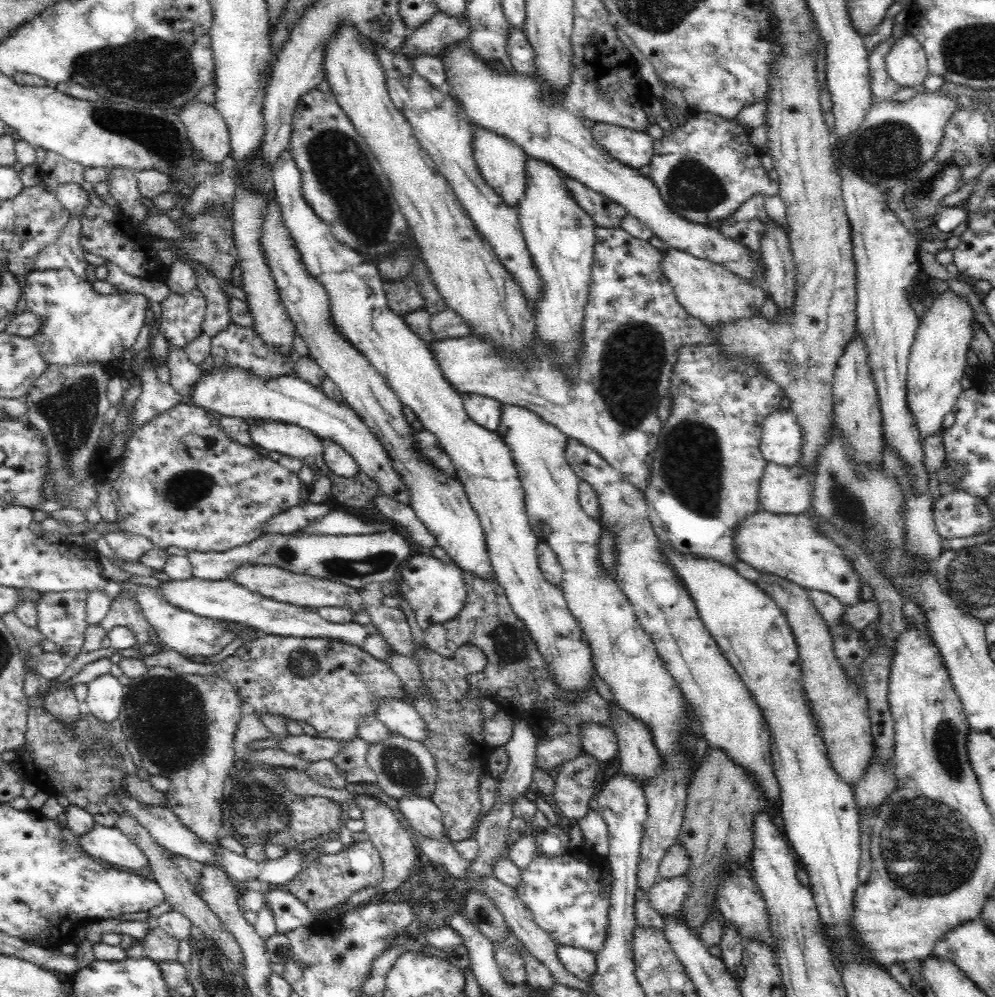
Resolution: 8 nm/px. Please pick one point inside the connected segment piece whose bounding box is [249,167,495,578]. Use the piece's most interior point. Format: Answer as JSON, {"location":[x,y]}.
{"location":[440,502]}

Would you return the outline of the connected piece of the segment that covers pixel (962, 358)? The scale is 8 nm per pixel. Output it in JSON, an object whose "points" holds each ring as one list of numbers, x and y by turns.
{"points":[[938,294,919,320,908,362,907,400,922,441,943,431,944,416,953,412,963,391,961,379,967,366,966,348,970,348,974,336,973,330,970,330,973,320,972,308,956,294]]}

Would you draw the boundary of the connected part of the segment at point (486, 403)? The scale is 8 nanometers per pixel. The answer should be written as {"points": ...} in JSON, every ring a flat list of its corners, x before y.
{"points":[[462,395,461,398,468,417,476,424,495,432,501,420,502,404,484,396]]}

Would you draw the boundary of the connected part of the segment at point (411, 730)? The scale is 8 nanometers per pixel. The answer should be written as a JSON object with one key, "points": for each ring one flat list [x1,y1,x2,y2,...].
{"points":[[396,698,378,700,376,717,393,734,399,734,421,743,428,736,428,727,425,726,424,719,420,717,420,713,412,706,410,701,404,702]]}

